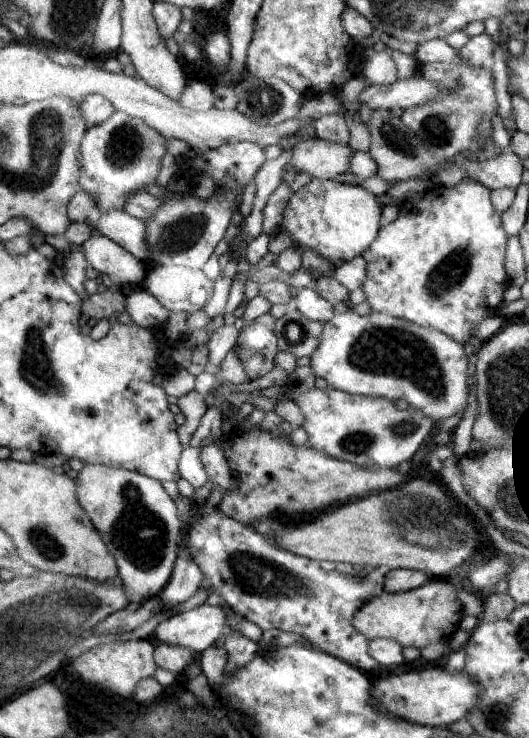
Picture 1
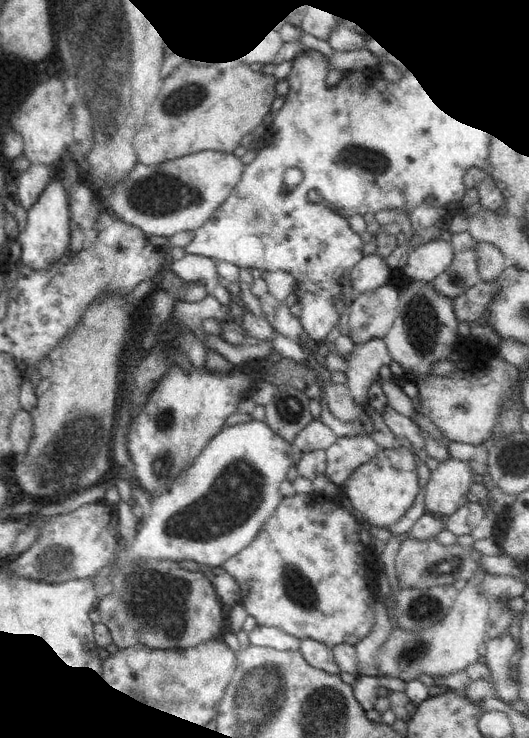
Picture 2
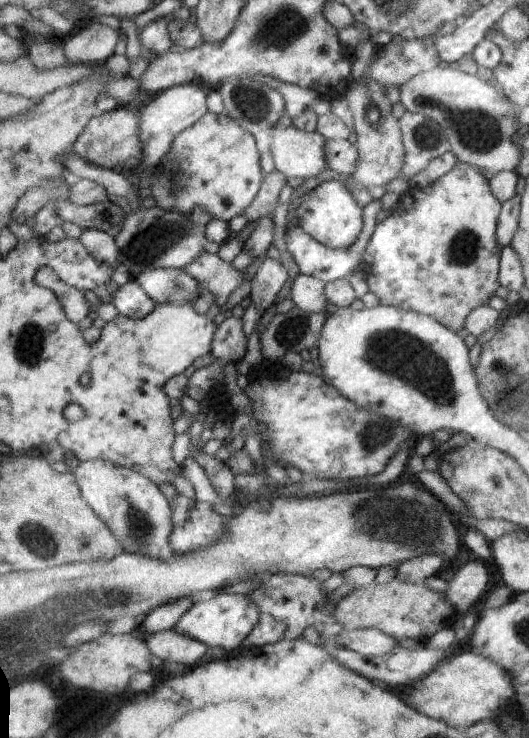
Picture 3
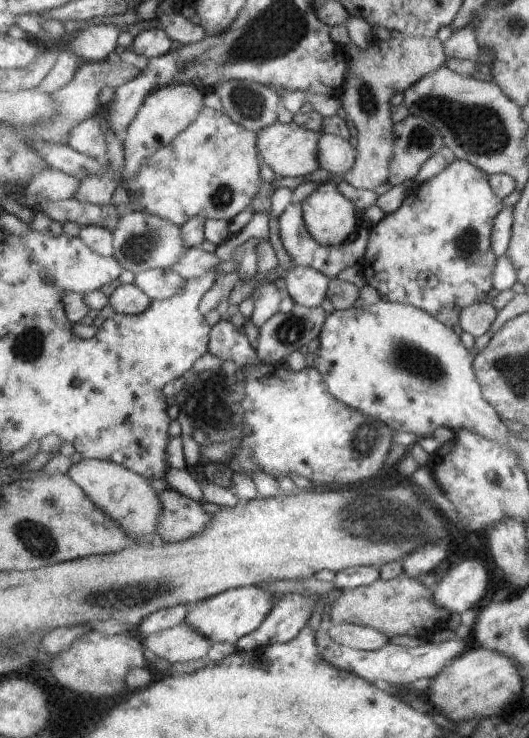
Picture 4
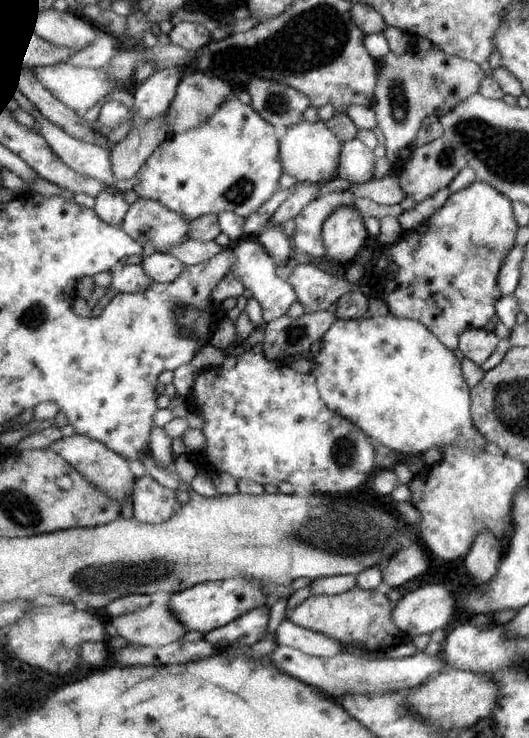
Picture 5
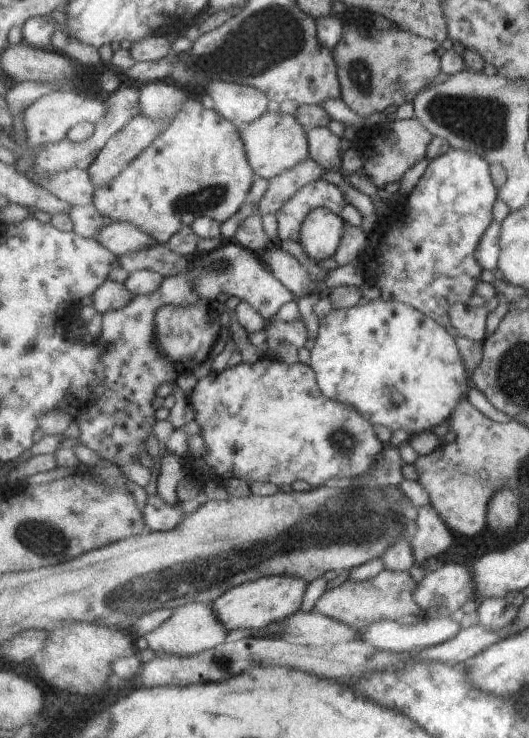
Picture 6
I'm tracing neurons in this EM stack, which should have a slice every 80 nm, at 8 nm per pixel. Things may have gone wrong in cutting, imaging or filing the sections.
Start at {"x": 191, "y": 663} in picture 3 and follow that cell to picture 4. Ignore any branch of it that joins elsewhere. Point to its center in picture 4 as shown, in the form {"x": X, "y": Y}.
{"x": 179, "y": 644}

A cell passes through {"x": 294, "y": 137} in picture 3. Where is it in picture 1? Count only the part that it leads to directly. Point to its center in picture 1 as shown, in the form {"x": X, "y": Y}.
{"x": 325, "y": 159}

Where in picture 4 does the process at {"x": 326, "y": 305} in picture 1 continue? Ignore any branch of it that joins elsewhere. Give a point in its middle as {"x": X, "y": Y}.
{"x": 308, "y": 287}

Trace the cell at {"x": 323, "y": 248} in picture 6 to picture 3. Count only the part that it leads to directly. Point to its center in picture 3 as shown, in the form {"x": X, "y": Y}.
{"x": 330, "y": 213}

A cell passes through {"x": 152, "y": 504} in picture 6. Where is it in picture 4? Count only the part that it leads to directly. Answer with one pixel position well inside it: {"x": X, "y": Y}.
{"x": 182, "y": 518}

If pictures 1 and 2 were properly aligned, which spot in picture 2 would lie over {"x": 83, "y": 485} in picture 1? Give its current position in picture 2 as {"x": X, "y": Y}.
{"x": 221, "y": 158}

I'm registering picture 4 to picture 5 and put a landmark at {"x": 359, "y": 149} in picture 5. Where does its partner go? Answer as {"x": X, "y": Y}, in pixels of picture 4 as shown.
{"x": 331, "y": 139}

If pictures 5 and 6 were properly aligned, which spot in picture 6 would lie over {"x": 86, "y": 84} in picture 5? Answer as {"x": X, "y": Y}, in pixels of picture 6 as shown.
{"x": 52, "y": 109}

